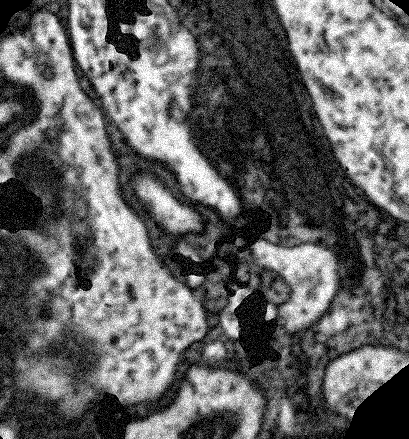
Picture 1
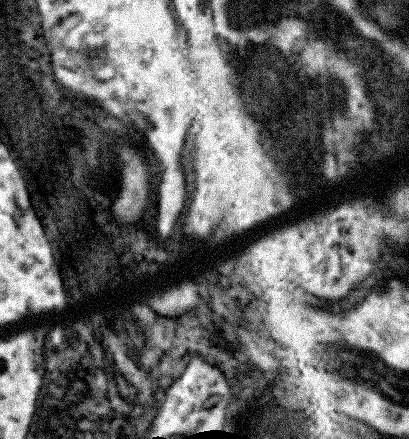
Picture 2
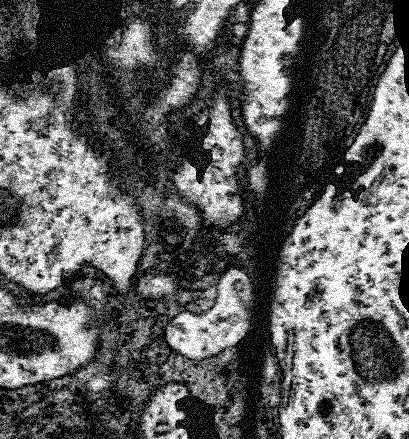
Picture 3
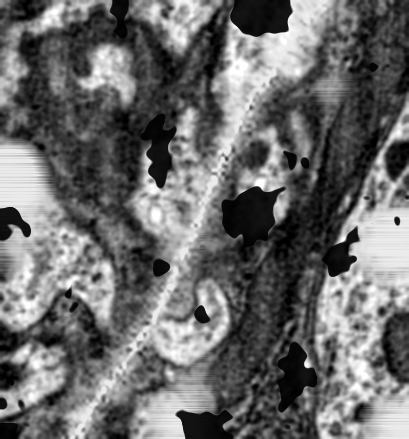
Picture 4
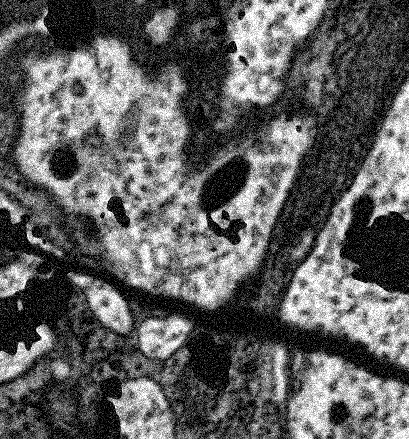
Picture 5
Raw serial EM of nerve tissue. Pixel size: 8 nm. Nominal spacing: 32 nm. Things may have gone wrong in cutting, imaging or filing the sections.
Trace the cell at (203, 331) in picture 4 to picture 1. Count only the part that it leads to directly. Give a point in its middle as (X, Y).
(311, 268)

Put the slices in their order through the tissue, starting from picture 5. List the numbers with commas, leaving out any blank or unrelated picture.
5, 4, 3, 2, 1

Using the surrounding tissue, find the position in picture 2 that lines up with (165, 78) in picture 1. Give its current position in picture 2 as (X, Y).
(117, 90)

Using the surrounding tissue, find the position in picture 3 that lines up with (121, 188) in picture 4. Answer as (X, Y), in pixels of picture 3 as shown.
(161, 159)

